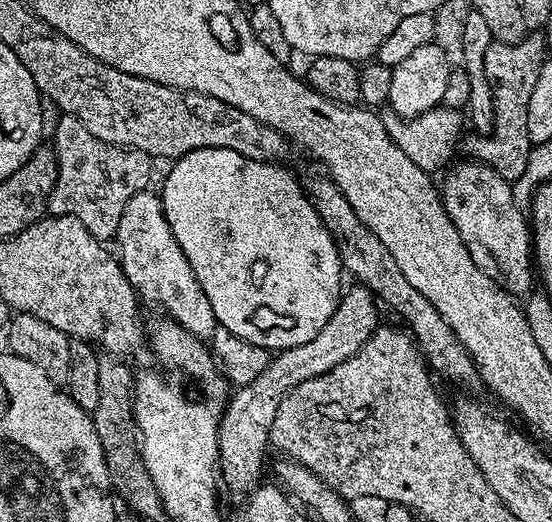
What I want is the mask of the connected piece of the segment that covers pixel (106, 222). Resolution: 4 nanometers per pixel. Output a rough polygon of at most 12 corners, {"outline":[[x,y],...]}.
{"outline":[[57,117],[51,216],[117,237],[151,156]]}

